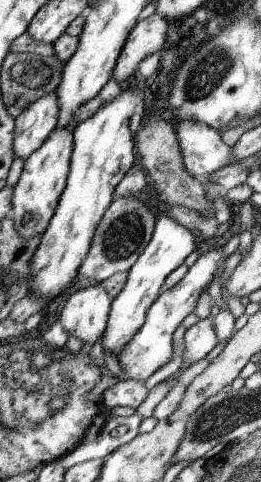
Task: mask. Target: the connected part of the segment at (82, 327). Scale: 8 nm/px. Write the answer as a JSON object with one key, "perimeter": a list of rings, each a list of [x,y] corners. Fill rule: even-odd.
{"perimeter":[[[98,282],[87,289],[78,289],[66,299],[58,321],[68,336],[81,340],[86,350],[105,331],[111,301]]]}

